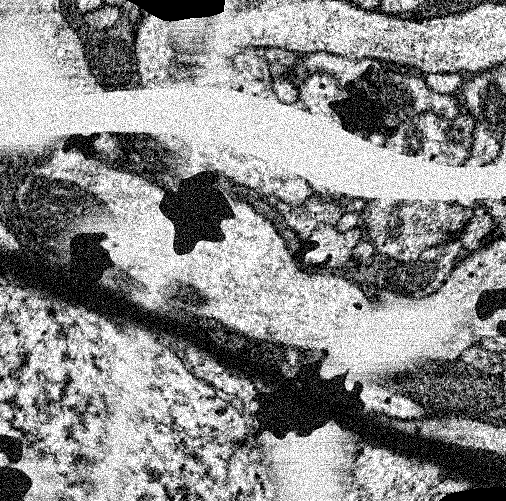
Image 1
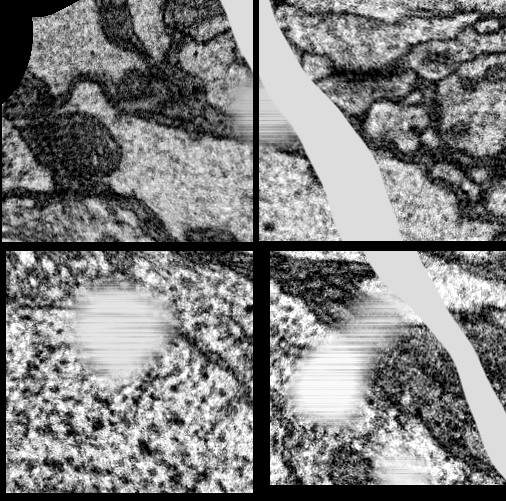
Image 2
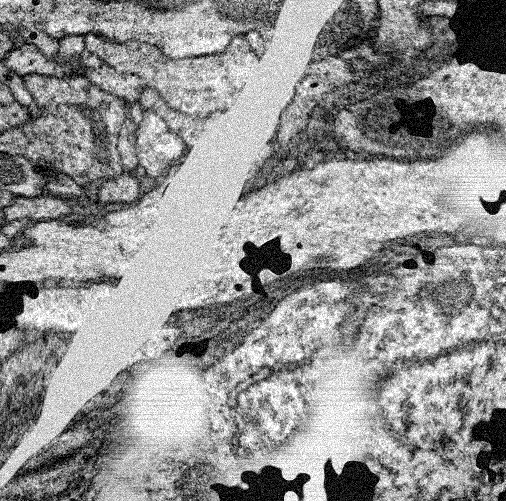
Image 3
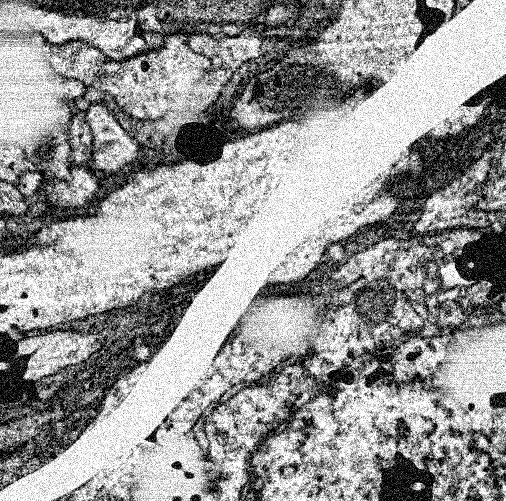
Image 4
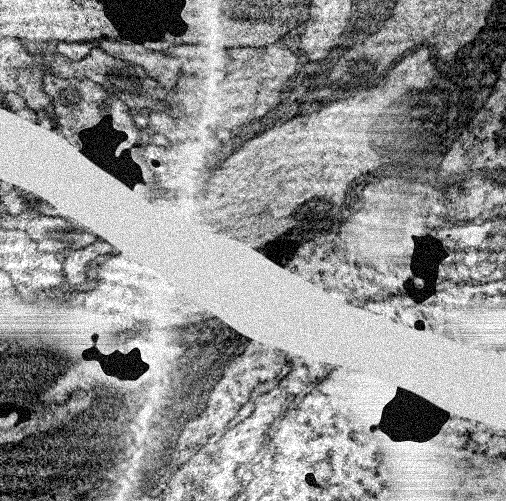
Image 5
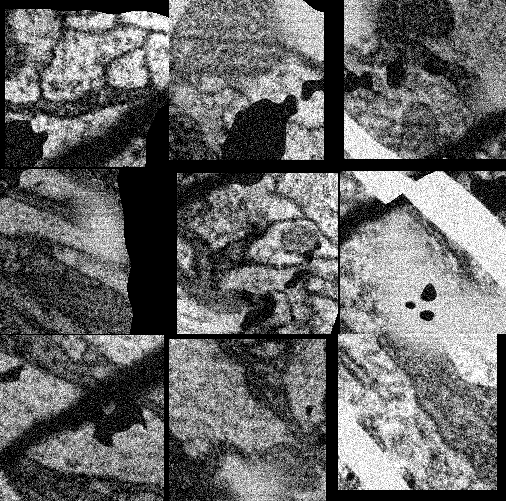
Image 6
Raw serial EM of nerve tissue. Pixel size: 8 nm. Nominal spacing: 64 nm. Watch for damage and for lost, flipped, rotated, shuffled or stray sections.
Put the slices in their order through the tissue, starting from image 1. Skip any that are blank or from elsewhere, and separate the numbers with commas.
1, 5, 2, 6, 3, 4

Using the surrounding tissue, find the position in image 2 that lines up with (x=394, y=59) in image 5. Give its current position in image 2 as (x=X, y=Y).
(x=101, y=82)

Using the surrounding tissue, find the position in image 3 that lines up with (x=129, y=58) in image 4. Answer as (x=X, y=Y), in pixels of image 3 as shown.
(x=187, y=55)

